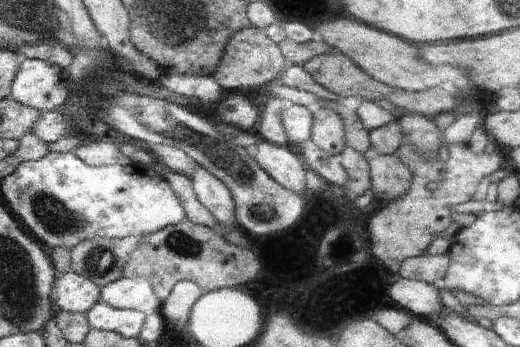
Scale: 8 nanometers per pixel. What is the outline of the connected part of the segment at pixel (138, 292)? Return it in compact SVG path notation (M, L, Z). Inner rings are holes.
M121 277L100 289L100 300L116 309L137 309L145 314L159 312L161 302L145 277Z

